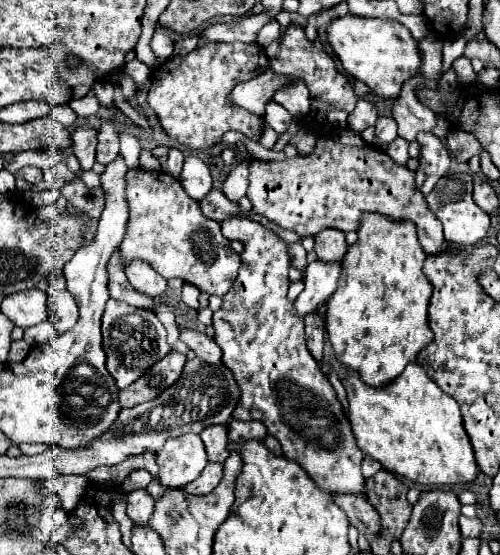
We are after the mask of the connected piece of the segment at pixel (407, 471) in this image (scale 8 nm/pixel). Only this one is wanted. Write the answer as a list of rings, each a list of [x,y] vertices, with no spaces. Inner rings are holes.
[[[410,362],[396,380],[380,388],[362,382],[356,370],[348,370],[342,384],[350,404],[348,420],[358,446],[366,456],[378,460],[384,470],[422,486],[452,486],[456,482],[472,482],[478,476],[478,464],[462,426],[458,402],[444,394],[416,362]]]

